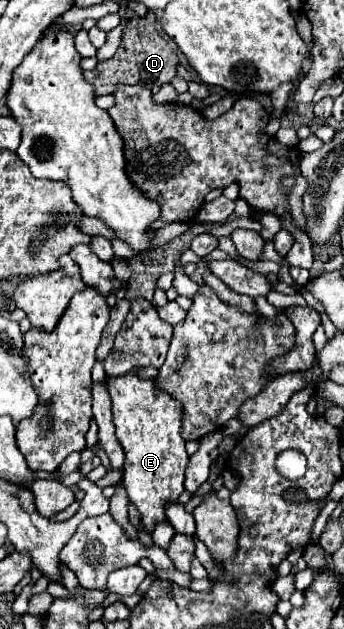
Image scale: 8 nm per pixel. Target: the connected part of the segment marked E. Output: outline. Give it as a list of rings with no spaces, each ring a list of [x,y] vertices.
[[[137,368],[131,372],[117,376],[117,378],[107,378],[107,390],[113,402],[113,424],[117,428],[117,440],[121,442],[125,450],[125,466],[123,466],[123,486],[129,494],[129,500],[137,506],[141,512],[141,528],[147,532],[153,532],[155,524],[165,522],[165,504],[175,502],[179,494],[185,490],[183,488],[183,472],[189,460],[189,454],[185,452],[185,440],[181,438],[181,418],[183,410],[181,404],[167,392],[159,390],[155,386],[155,380],[141,378],[137,374]]]

